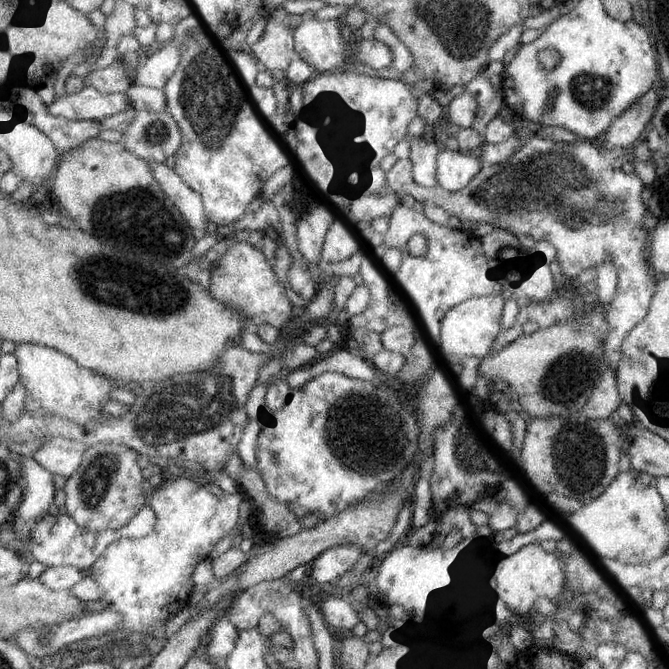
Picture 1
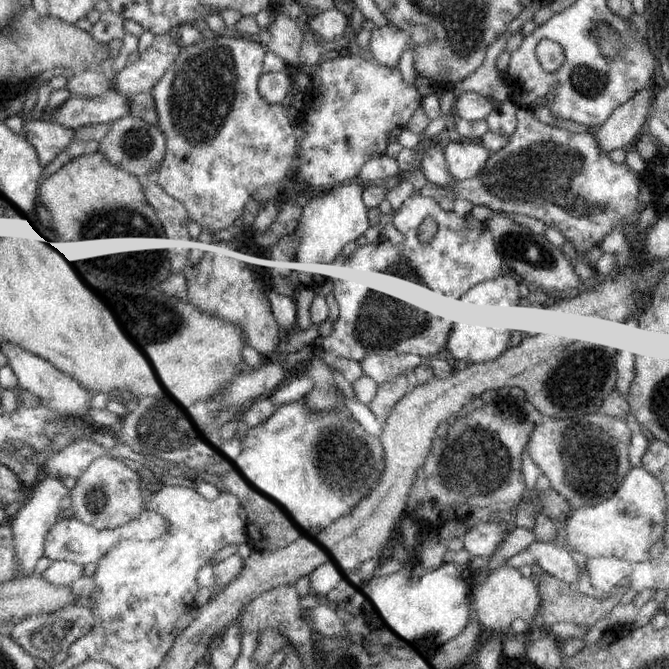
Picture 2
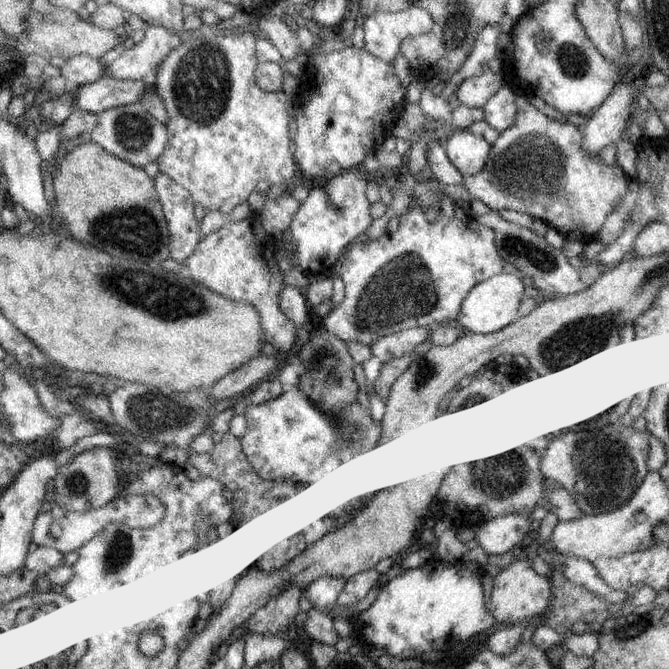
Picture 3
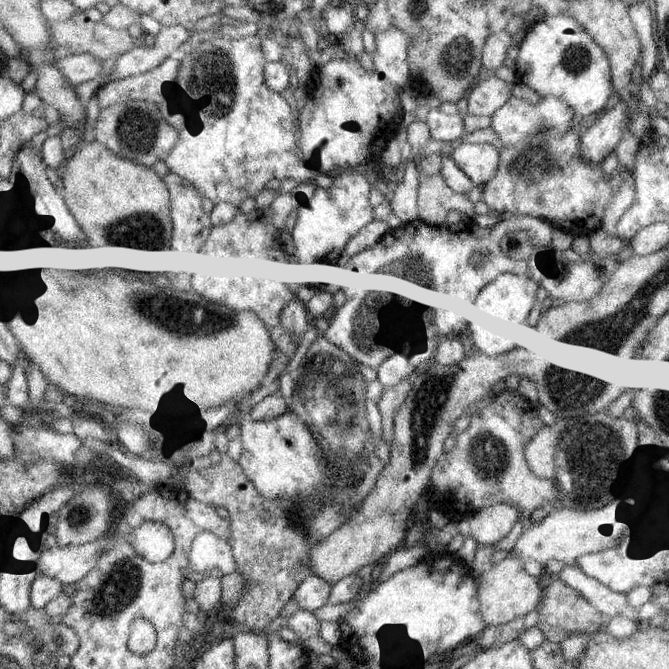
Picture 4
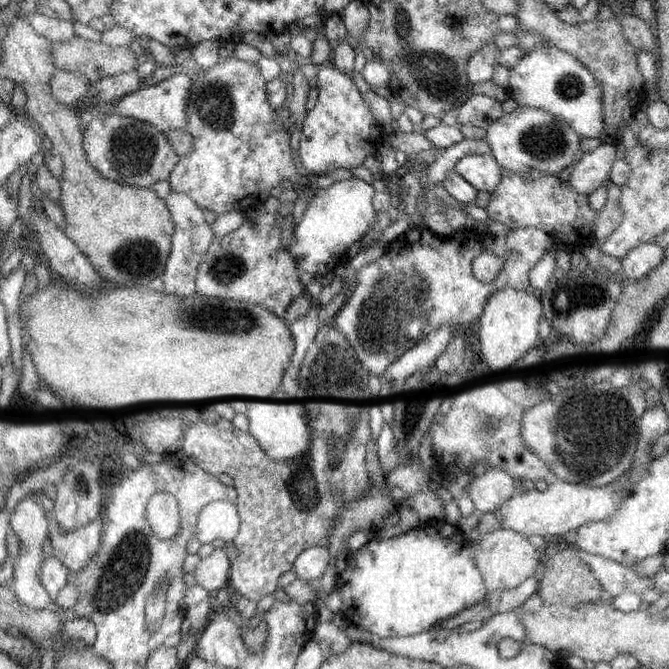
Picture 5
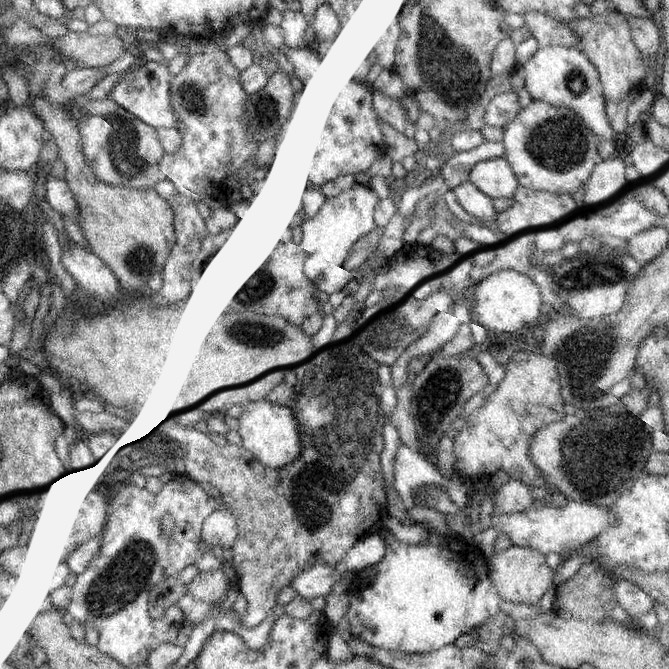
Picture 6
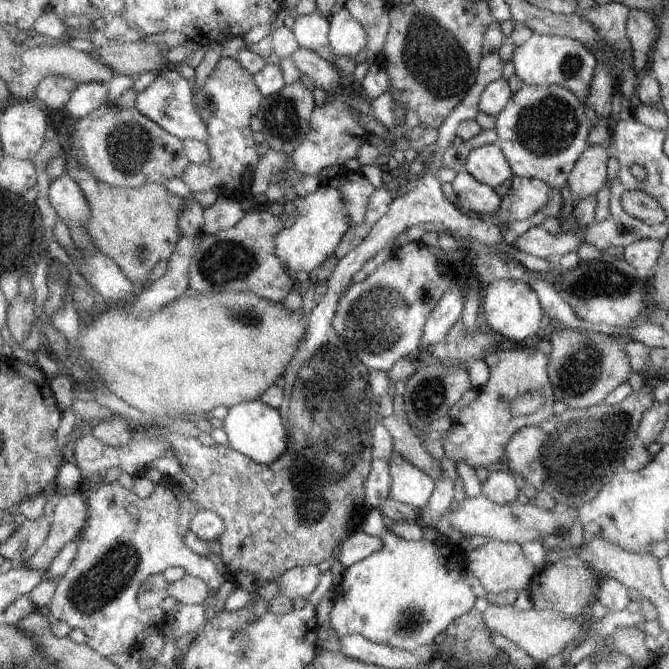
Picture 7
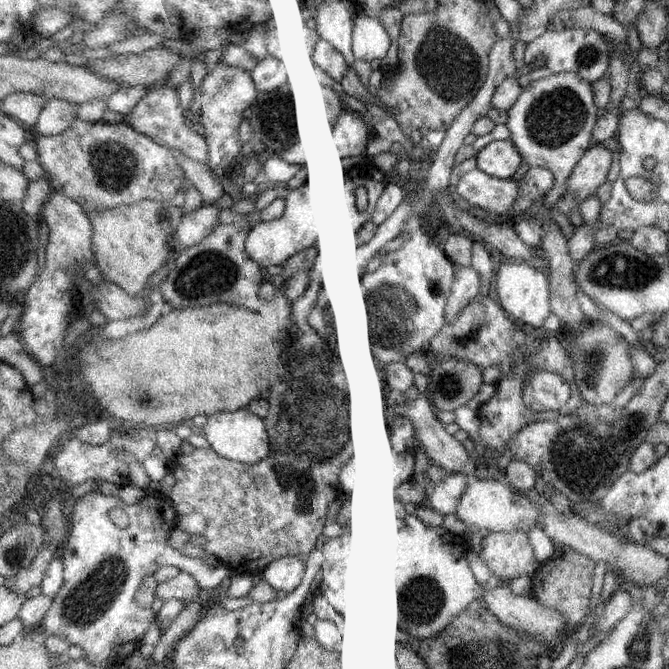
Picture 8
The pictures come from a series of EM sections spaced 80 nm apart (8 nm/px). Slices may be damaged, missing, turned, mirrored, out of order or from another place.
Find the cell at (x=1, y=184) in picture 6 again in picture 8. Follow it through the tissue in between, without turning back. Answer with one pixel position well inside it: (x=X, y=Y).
(x=9, y=184)

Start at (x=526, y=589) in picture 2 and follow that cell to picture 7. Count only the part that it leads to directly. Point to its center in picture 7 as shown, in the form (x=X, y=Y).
(x=499, y=566)

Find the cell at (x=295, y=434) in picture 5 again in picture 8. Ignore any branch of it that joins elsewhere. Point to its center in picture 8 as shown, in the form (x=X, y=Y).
(x=240, y=436)

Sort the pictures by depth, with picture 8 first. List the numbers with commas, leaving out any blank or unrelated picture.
8, 7, 6, 5, 4, 3, 2, 1

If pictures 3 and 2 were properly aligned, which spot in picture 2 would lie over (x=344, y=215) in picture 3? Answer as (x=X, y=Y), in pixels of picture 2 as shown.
(x=340, y=222)

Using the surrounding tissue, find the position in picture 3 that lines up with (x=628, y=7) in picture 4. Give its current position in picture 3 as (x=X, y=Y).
(x=617, y=5)

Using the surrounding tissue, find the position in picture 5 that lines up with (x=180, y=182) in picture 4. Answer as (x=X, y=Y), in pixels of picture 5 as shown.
(x=178, y=200)

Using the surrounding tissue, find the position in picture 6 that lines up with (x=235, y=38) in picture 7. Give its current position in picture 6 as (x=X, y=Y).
(x=219, y=32)

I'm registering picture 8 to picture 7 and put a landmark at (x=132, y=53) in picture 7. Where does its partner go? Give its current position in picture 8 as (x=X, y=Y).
(x=112, y=66)

